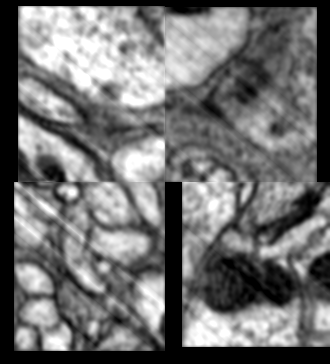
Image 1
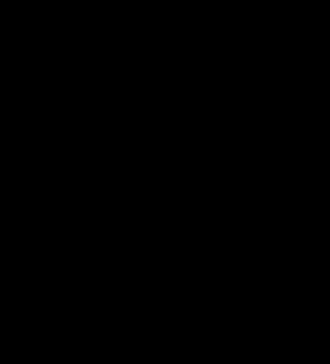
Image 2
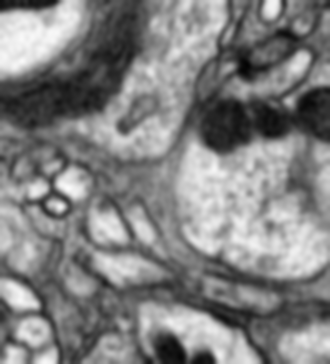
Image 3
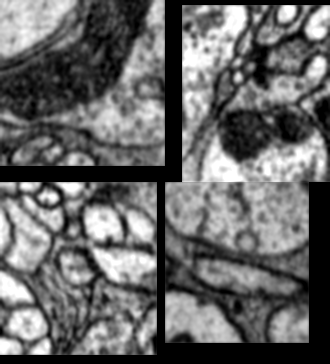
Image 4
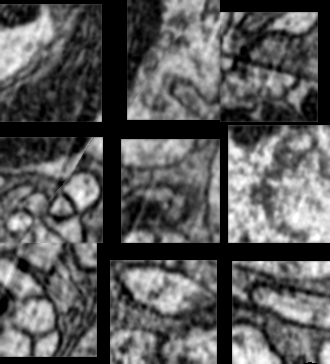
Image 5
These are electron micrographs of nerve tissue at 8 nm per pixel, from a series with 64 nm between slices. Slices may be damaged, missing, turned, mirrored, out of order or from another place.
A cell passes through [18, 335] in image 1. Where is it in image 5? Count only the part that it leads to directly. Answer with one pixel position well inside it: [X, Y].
[13, 345]

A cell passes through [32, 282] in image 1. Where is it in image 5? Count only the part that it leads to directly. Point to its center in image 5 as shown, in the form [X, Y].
[21, 283]

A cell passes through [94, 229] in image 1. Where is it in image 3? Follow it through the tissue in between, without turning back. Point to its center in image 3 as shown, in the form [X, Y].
[121, 269]

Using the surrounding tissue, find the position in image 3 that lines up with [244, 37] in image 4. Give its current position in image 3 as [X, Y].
[228, 33]

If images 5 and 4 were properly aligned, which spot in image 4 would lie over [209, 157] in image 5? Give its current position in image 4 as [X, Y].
[204, 157]

